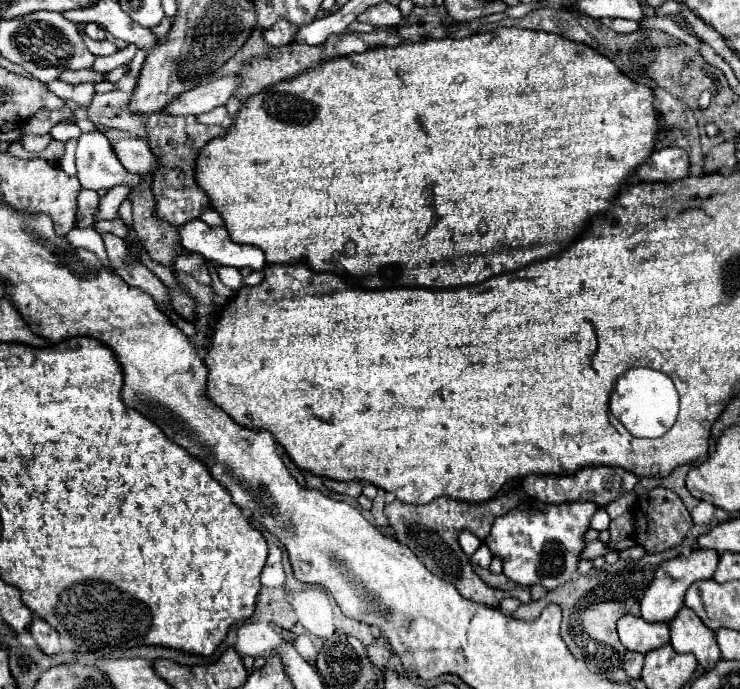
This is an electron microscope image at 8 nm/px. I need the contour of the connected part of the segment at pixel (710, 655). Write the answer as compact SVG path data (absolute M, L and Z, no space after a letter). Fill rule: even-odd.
M680 608L678 614L670 620L670 634L672 634L672 648L676 652L694 654L698 664L710 670L720 660L720 650L716 644L716 636L710 628L702 624L690 608Z

